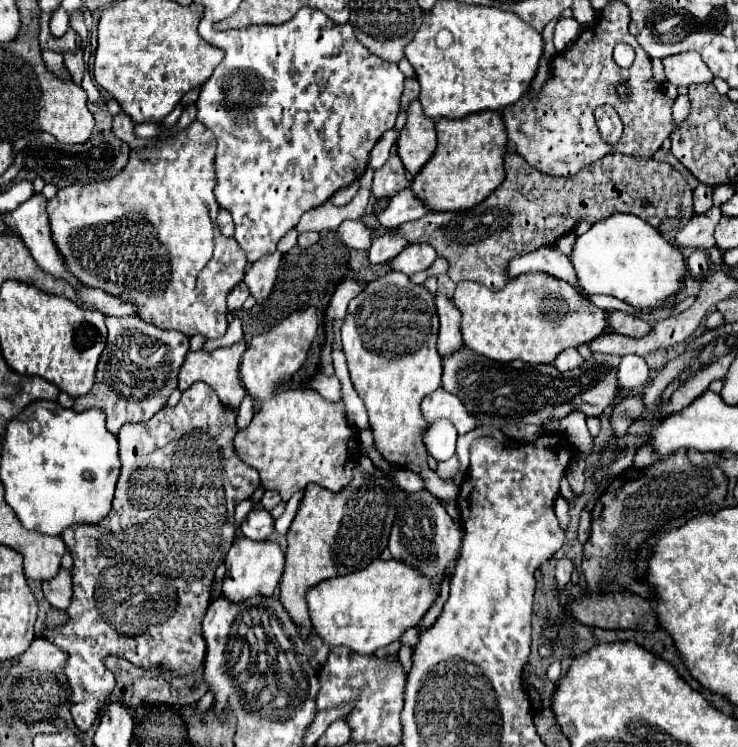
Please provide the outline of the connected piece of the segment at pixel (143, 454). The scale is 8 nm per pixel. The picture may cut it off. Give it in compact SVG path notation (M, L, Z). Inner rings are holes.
M194 383L190 389L186 389L182 393L182 399L176 407L164 407L162 411L158 411L150 421L146 423L136 423L136 425L124 425L124 429L120 429L120 433L116 435L118 439L118 445L120 445L120 461L122 461L122 467L120 467L120 477L118 477L118 483L116 483L116 493L114 493L114 499L112 499L112 511L110 515L104 519L104 521L98 521L96 525L88 525L88 523L80 523L80 525L70 525L62 537L66 537L66 545L72 553L72 559L74 559L74 565L72 565L72 601L70 601L70 607L66 609L68 613L68 621L64 625L58 625L54 629L46 627L42 631L42 637L50 643L54 643L58 649L62 649L68 659L66 659L66 665L62 667L68 683L70 683L70 689L72 689L72 697L70 697L70 713L74 717L74 723L80 731L88 731L94 723L94 719L98 717L98 713L104 709L104 705L108 703L110 695L112 695L112 689L116 685L114 673L102 663L102 659L106 659L108 655L118 655L118 657L124 657L126 661L134 663L136 667L144 667L144 669L150 669L150 667L156 667L156 665L162 665L178 675L190 675L194 673L194 669L198 669L202 663L204 663L204 655L206 655L206 641L204 641L204 635L202 635L202 619L204 619L204 613L210 605L210 587L212 587L212 581L214 581L214 571L220 563L224 563L226 559L226 553L230 549L230 545L234 543L236 539L236 527L234 527L234 507L252 497L252 493L260 487L260 479L258 479L258 473L256 469L248 467L244 461L240 461L240 457L236 455L234 451L234 435L238 433L238 427L236 427L236 411L228 409L226 405L222 405L222 401L216 397L216 393L204 385L204 383Z

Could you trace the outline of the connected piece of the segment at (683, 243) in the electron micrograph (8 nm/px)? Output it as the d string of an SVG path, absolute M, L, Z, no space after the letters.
M710 207L706 213L694 215L688 225L676 235L676 245L680 249L710 249L714 247L714 229L722 217L720 207Z

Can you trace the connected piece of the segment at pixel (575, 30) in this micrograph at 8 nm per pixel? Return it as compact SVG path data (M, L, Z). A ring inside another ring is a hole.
M558 19L556 29L554 29L554 47L556 51L564 51L572 45L572 41L576 41L576 37L580 35L582 27L578 21L570 19Z

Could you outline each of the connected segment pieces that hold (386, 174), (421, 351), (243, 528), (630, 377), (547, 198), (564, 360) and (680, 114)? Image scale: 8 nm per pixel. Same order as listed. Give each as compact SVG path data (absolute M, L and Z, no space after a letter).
M394 153L388 157L388 161L374 173L374 185L372 185L372 193L382 199L382 197L392 197L396 195L400 189L406 189L408 181L406 181L406 169L400 161L400 157Z
M392 271L372 283L350 301L342 323L342 351L348 361L350 381L364 401L374 441L382 457L404 469L414 471L424 481L424 487L438 499L452 501L458 497L458 487L450 479L442 479L430 471L422 433L428 427L420 403L426 395L440 387L442 357L436 351L438 315L434 297L424 285L410 283L408 275Z
M252 509L240 523L240 533L252 541L266 541L274 533L274 519L264 509Z
M624 355L618 367L618 381L620 381L620 395L643 387L647 384L649 368L640 355Z
M506 153L504 167L506 167L504 183L476 207L446 213L432 211L416 221L404 223L402 227L398 227L398 231L392 233L400 233L402 237L408 239L408 243L432 245L436 249L436 255L448 261L448 277L454 283L466 279L482 283L488 289L502 289L508 283L508 277L504 277L504 269L512 257L536 251L544 245L554 245L562 235L570 233L580 221L592 225L602 219L608 219L614 213L632 213L648 221L652 227L658 227L668 217L690 219L694 215L692 189L688 187L686 179L672 165L656 159L640 159L620 153L608 153L602 159L580 169L578 175L574 177L552 177L540 173L538 169L532 169L532 165L528 165L524 157L520 157L518 153Z
M566 349L566 351L562 351L562 353L552 361L552 365L554 365L560 373L564 373L564 371L570 371L570 369L574 369L576 365L580 365L580 361L584 361L584 359L580 357L580 353L578 353L576 349Z
M680 95L674 103L674 123L682 123L686 117L688 117L688 111L690 111L690 101L686 95Z

